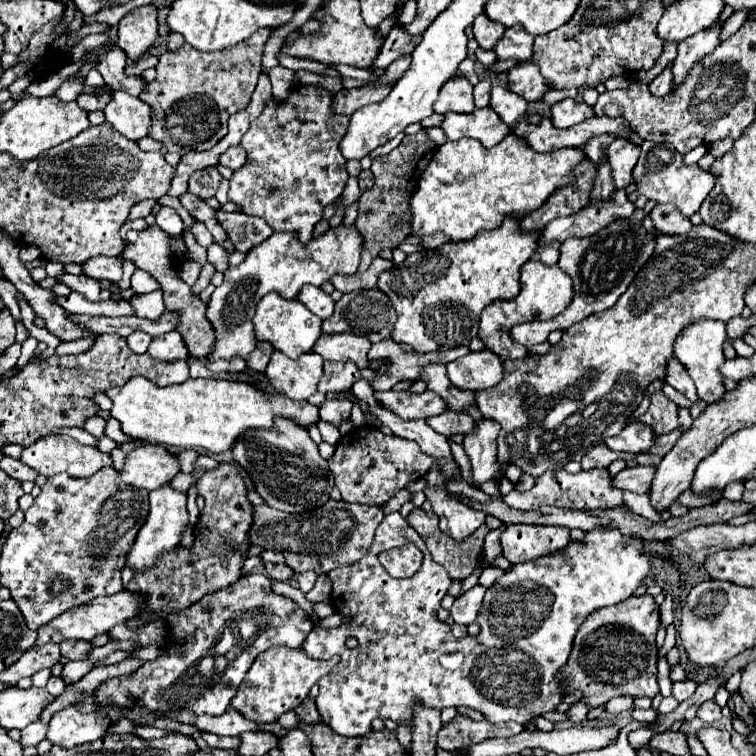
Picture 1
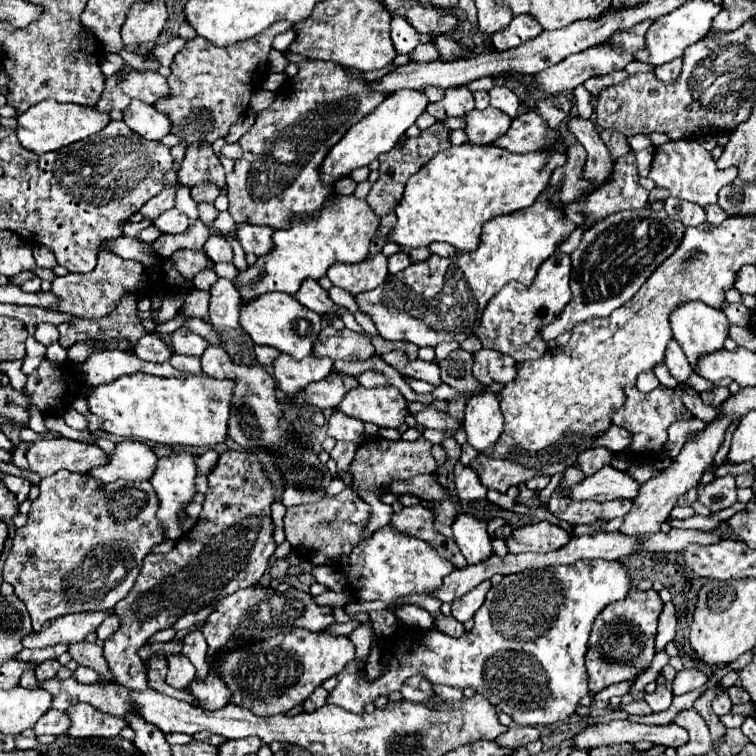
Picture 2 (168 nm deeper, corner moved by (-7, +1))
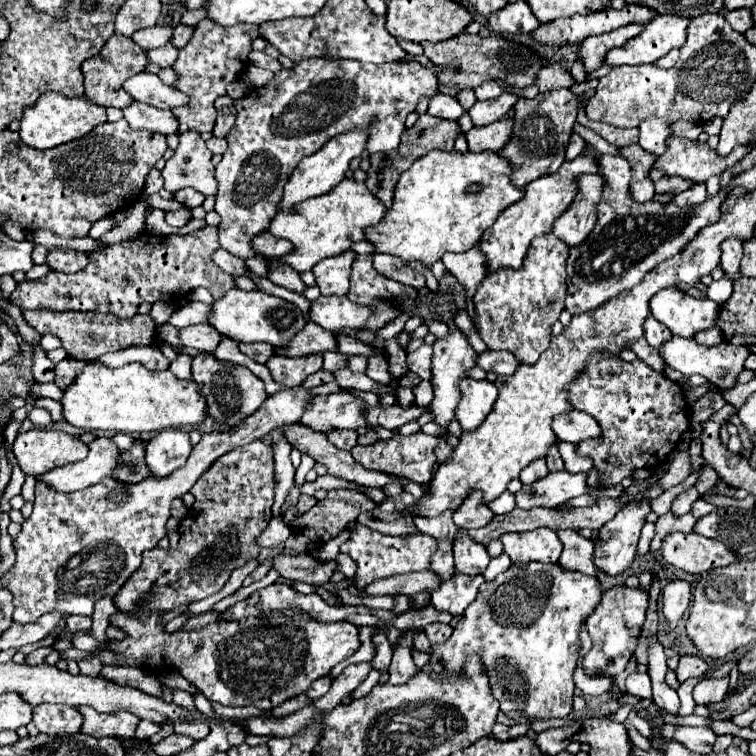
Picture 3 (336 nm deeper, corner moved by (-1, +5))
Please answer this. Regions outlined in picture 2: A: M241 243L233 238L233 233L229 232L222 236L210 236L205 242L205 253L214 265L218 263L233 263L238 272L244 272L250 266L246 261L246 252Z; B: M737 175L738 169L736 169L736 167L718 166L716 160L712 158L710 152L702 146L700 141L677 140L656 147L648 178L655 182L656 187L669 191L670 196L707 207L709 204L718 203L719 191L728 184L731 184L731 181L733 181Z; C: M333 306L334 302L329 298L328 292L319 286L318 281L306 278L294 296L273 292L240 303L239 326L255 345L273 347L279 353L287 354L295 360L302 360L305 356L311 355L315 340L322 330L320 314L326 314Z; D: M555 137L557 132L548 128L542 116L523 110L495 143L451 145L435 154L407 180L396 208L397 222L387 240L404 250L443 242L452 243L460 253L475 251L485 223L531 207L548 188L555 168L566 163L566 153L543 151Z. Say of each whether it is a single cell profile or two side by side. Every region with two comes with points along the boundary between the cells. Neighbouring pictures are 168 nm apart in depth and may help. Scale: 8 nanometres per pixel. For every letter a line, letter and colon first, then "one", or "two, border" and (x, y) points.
A: two, border (221, 236), (229, 243), (232, 249), (233, 262)
B: one
C: two, border (294, 296), (299, 302), (313, 309), (319, 315)
D: two, border (493, 144), (517, 153), (542, 150)

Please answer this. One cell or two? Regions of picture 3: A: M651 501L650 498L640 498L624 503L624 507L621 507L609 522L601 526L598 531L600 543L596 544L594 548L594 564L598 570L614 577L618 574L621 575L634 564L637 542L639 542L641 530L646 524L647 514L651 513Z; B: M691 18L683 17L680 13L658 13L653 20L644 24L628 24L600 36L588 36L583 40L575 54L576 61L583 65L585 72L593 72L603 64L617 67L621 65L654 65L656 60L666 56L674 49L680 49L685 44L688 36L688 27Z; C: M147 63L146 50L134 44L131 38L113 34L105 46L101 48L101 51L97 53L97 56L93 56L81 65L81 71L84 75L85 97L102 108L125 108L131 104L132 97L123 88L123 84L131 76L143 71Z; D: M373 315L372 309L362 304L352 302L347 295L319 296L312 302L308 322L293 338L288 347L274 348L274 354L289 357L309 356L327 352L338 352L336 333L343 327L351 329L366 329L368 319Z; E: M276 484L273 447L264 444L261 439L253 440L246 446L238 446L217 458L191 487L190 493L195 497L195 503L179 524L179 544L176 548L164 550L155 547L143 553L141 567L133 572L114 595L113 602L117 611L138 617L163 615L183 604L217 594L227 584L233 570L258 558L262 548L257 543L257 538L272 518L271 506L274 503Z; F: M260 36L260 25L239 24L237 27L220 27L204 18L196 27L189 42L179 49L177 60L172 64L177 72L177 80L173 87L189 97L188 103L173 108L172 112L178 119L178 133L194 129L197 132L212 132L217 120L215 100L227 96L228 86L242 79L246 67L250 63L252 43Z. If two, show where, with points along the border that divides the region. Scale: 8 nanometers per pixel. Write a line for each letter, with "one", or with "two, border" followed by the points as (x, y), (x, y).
A: one
B: two, border (644, 25), (631, 39), (622, 45), (614, 47), (604, 58), (605, 62)
C: one
D: two, border (308, 321), (314, 321), (335, 333)
E: one
F: one

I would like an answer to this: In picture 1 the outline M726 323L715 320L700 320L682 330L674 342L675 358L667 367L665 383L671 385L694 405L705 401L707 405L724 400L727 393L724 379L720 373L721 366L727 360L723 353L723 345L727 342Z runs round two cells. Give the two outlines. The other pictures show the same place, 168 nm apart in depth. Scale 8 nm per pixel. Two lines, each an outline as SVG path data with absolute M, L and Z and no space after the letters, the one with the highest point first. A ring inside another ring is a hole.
M700 320L682 330L674 342L675 358L686 368L688 376L695 384L698 398L707 405L724 400L727 393L724 379L720 373L721 366L727 360L723 353L723 345L727 342L726 323L715 320Z
M676 358L671 359L668 364L665 383L674 387L676 391L679 391L694 405L700 403L701 400L698 398L695 384L693 384L691 377L688 376L686 368Z

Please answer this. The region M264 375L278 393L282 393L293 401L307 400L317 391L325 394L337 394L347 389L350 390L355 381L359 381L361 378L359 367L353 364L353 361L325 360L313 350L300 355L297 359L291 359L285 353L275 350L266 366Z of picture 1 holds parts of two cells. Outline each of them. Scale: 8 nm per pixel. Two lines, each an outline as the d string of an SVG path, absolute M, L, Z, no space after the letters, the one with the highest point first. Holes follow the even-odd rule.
M275 350L264 375L270 385L288 399L307 400L317 392L323 375L324 361L325 359L313 350L297 359L291 359L285 353Z
M325 360L323 364L323 375L317 386L321 393L340 393L350 390L355 381L359 381L361 373L359 367L353 361Z

